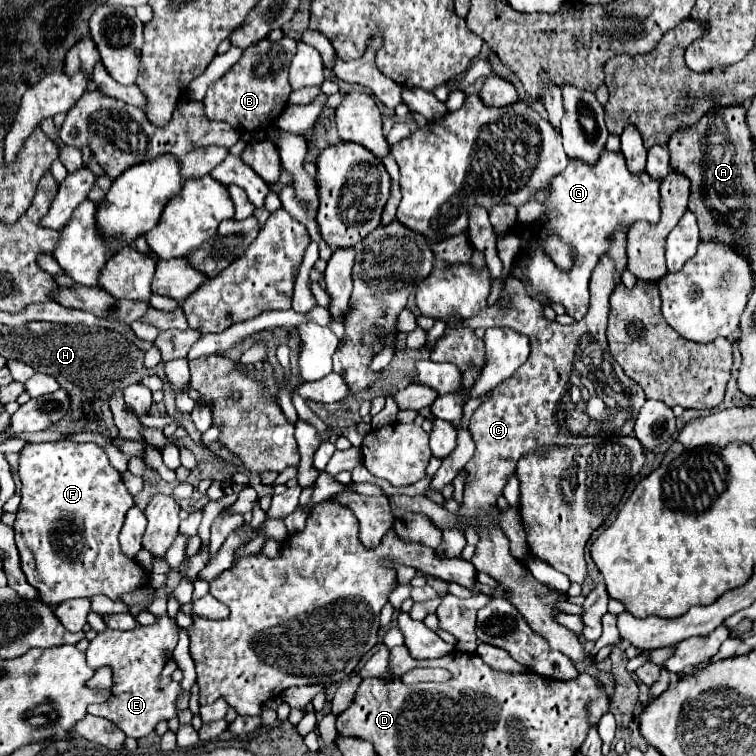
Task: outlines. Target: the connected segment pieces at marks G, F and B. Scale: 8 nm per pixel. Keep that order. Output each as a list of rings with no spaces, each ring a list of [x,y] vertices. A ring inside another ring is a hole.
[[[603,149],[599,161],[595,165],[587,165],[585,161],[569,159],[569,165],[559,177],[555,177],[549,185],[549,193],[543,201],[547,213],[541,215],[539,223],[543,231],[551,231],[547,235],[557,235],[563,243],[571,245],[575,251],[573,265],[569,271],[559,269],[547,253],[541,249],[541,239],[531,239],[525,243],[525,249],[519,249],[519,255],[525,261],[525,281],[533,291],[547,297],[551,303],[561,303],[571,317],[581,321],[589,311],[589,279],[591,271],[597,265],[603,251],[611,247],[611,237],[615,231],[627,231],[635,221],[657,223],[661,215],[661,181],[649,177],[647,171],[631,173],[627,169],[625,157],[621,151],[613,153]]]
[[[55,441],[55,443],[31,443],[21,451],[21,459],[19,459],[19,477],[21,477],[21,507],[17,511],[17,519],[15,519],[15,541],[17,541],[17,549],[21,553],[21,569],[27,577],[27,581],[31,583],[31,587],[37,589],[39,593],[39,601],[43,601],[45,605],[49,605],[51,609],[55,609],[55,605],[67,601],[67,599],[77,599],[77,597],[85,597],[91,599],[95,595],[107,595],[113,601],[121,601],[121,595],[137,591],[147,587],[149,583],[149,573],[135,563],[135,559],[129,559],[127,555],[121,553],[119,547],[119,529],[125,521],[125,513],[133,507],[133,495],[127,491],[121,473],[117,473],[111,463],[107,461],[107,455],[103,453],[103,449],[99,449],[99,445],[95,443],[69,443],[69,441]],[[63,525],[69,525],[71,531],[61,531]]]
[[[283,37],[277,43],[269,39],[259,41],[245,49],[243,57],[215,83],[209,85],[207,95],[203,99],[205,113],[213,121],[225,121],[237,131],[267,131],[275,125],[277,117],[289,105],[291,85],[289,85],[289,63],[295,55],[295,41],[291,37]]]

